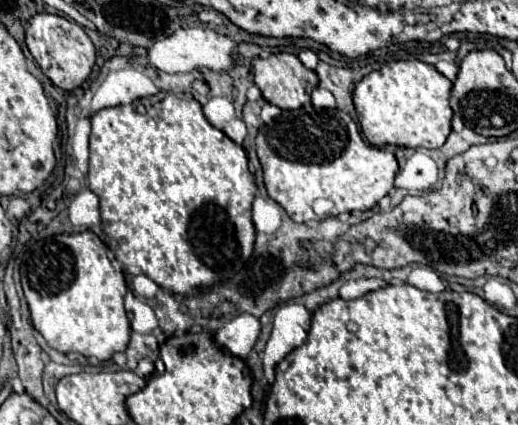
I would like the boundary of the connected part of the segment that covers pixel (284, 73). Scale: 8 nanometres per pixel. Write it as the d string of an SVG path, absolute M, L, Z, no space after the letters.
M290 52L272 54L266 60L264 58L254 58L252 60L252 74L254 74L254 84L262 90L264 100L270 100L270 104L274 104L282 110L302 108L306 102L310 102L310 94L318 86L316 72L308 70L300 62L300 58L290 54Z

